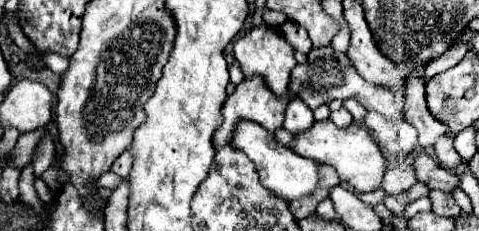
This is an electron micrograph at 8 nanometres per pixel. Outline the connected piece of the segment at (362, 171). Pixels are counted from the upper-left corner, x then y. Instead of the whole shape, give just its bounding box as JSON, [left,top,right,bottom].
[291,119,387,193]

